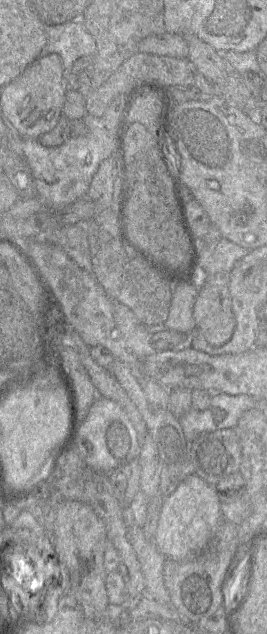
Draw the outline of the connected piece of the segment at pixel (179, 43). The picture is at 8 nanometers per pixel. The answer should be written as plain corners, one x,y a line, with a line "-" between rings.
168,32
143,38
137,49
142,53
176,58
188,58
189,54
189,46
183,35

